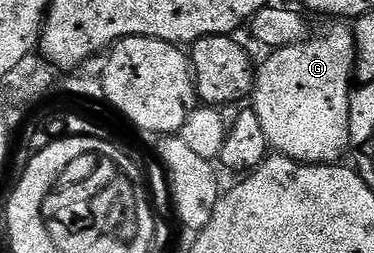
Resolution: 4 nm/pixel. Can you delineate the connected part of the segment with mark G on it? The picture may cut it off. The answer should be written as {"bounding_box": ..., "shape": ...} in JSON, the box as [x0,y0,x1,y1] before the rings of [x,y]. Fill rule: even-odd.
{"bounding_box":[252,25,356,164],"shape":[[[349,25],[331,26],[334,27],[319,38],[310,36],[267,53],[254,76],[252,109],[260,116],[271,151],[304,164],[341,163],[350,144],[350,92],[356,43]]]}

